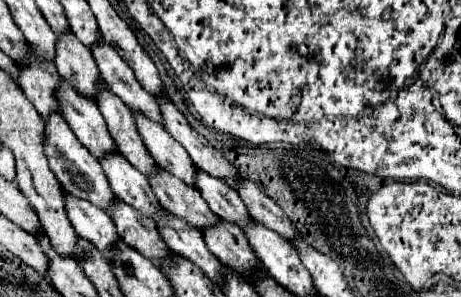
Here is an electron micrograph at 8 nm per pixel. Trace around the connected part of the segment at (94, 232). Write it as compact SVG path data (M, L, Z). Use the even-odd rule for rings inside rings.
M65 192L65 210L67 210L67 216L69 216L75 232L81 238L95 242L99 252L107 258L107 244L111 244L111 240L115 240L115 236L119 236L115 232L115 224L111 224L111 218L107 216L107 212L103 212L89 200L71 196L69 192Z

